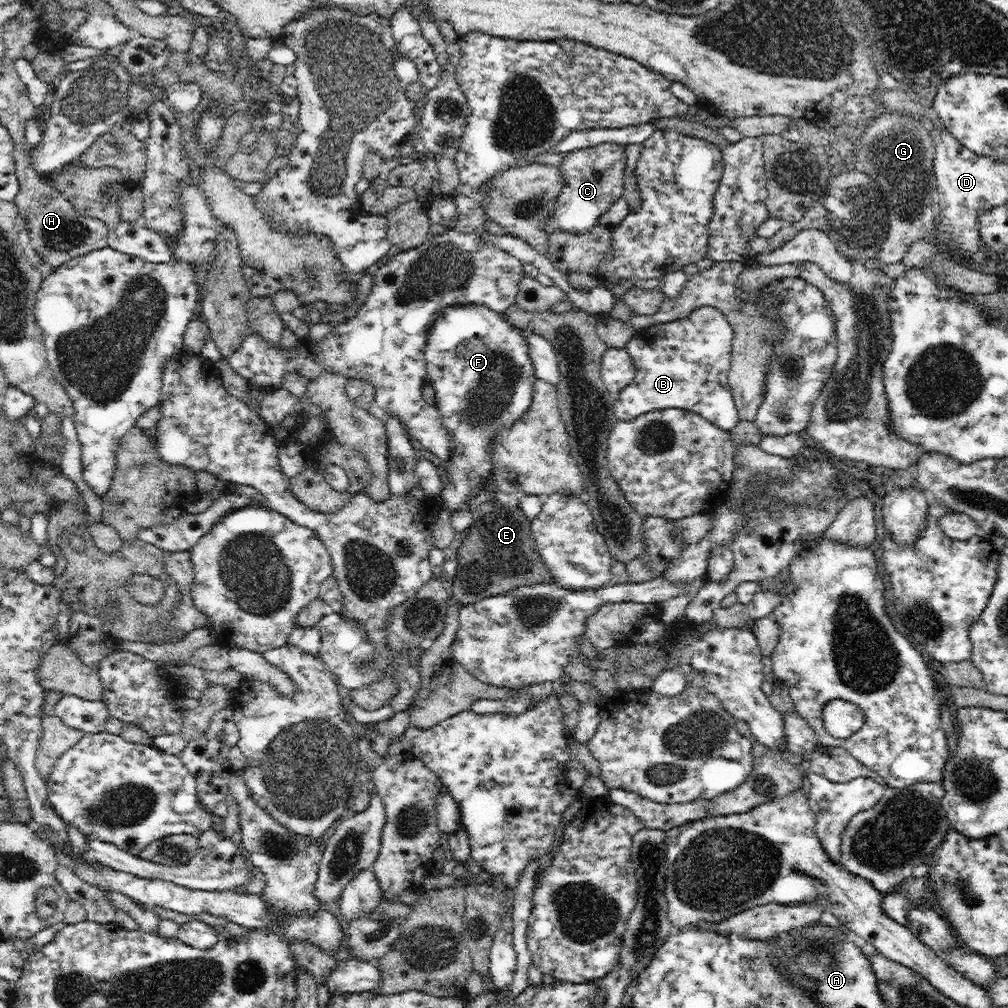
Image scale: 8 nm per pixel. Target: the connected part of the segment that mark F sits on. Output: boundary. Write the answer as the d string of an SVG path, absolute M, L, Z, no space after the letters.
M468 304L468 305L456 305L454 307L447 307L436 320L433 322L433 326L429 329L427 335L427 343L425 344L425 358L427 363L427 380L433 386L435 390L435 407L439 410L440 420L442 425L446 427L448 435L452 437L454 441L453 453L443 462L443 466L448 473L449 482L443 487L441 492L441 501L443 506L451 513L454 510L460 510L460 508L466 508L467 505L471 505L473 498L480 491L480 484L490 479L492 475L492 444L497 440L499 433L505 432L510 429L518 420L521 420L524 416L524 412L528 412L528 408L532 404L532 396L534 394L534 383L537 376L535 375L534 364L529 358L528 341L523 336L523 332L517 327L515 328L510 322L507 322L503 318L503 313L492 311L490 308L484 307L482 304Z

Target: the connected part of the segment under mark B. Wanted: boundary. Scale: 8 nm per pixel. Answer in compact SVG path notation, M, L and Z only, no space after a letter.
M700 307L688 318L650 326L637 332L627 342L626 351L636 365L636 375L632 382L619 392L613 402L614 415L617 420L630 421L641 414L663 410L665 408L681 408L700 414L707 422L718 428L732 431L738 424L738 409L729 385L728 377L731 366L732 340L734 334L731 325L722 311L713 307Z

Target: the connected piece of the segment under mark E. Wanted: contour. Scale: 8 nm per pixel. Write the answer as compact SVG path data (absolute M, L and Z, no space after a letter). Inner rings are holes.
M489 498L475 505L472 515L473 523L458 550L459 566L452 579L452 601L467 605L524 585L554 581L531 535L531 521L522 514L519 506L512 510L510 506Z

